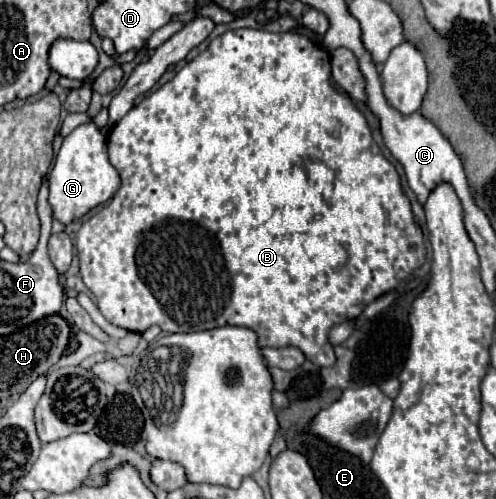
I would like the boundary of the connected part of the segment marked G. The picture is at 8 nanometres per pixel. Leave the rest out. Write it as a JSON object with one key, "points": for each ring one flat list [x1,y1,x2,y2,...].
{"points":[[88,121,78,125,64,141,56,155,56,161,50,171,50,197,48,203,52,207,52,217,60,223,68,225,74,219,86,215,92,207,106,203,120,187,118,171,108,161,106,139,102,137,100,129]]}

